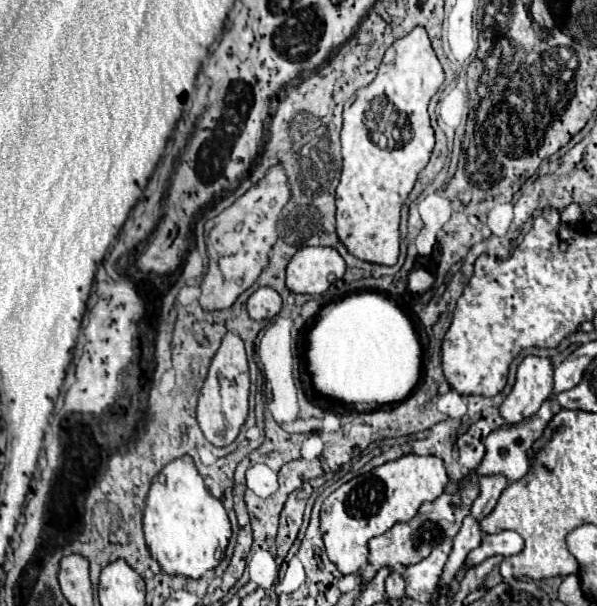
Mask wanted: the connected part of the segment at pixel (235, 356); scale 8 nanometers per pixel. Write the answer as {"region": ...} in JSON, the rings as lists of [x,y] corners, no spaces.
{"region":[[[227,332],[223,336],[217,354],[211,360],[207,378],[199,392],[199,400],[197,400],[199,428],[211,444],[227,446],[237,438],[241,426],[245,424],[247,408],[249,408],[249,366],[247,366],[245,346],[237,334]]]}

